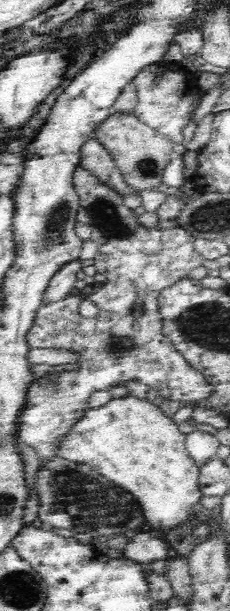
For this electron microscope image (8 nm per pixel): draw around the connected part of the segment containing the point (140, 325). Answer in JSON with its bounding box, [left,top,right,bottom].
[19,166,210,469]

